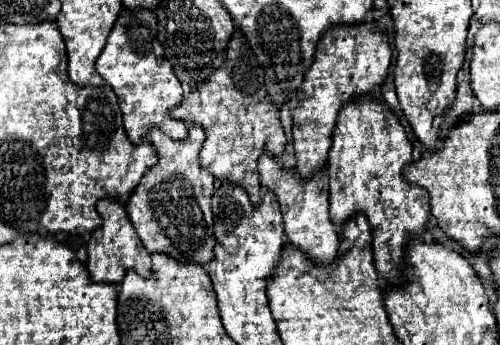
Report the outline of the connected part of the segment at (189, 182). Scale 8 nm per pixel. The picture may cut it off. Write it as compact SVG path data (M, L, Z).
M192 125L184 141L172 141L160 129L152 129L150 143L156 145L160 161L134 189L134 195L126 203L128 217L148 253L164 253L176 261L190 261L206 267L210 259L214 259L216 239L212 215L214 177L198 165L204 129L200 125Z

